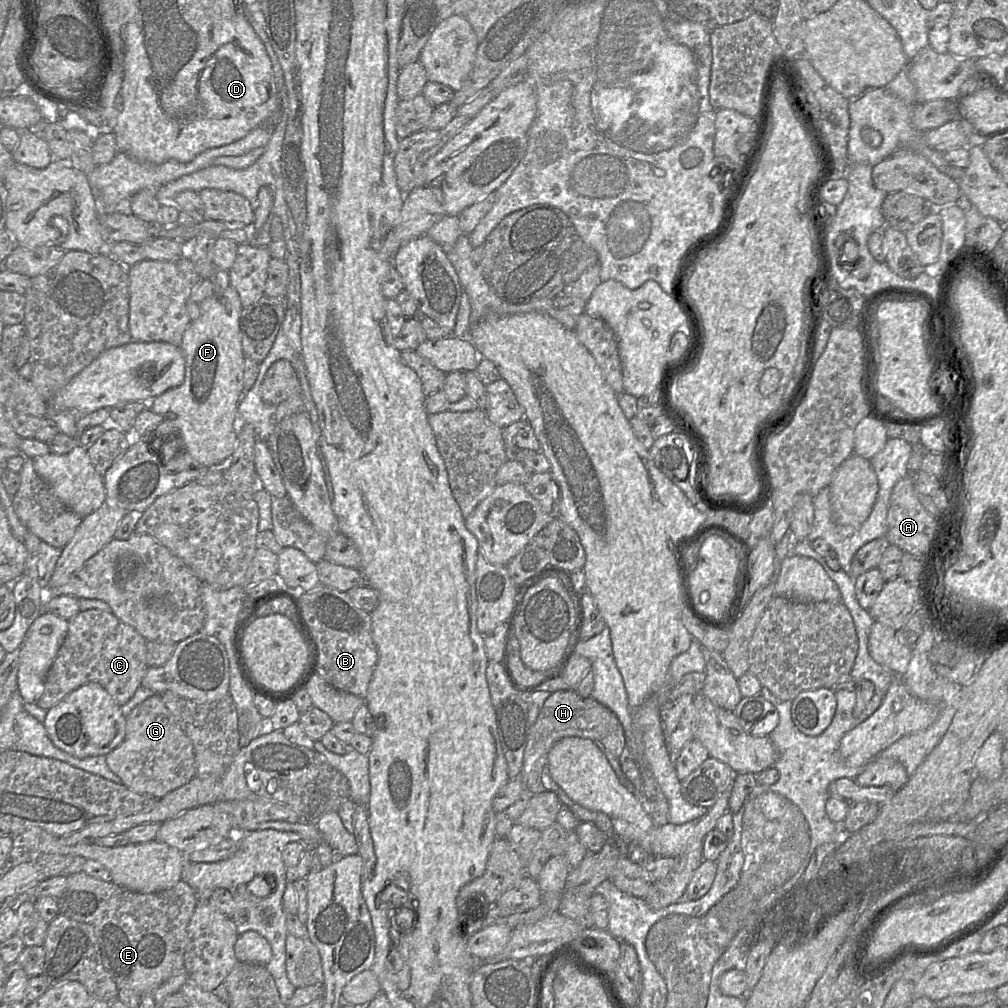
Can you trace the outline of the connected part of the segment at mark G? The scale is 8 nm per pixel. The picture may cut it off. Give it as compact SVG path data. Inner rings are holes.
M160 694L147 698L126 717L124 740L106 755L106 761L124 786L158 799L196 776L193 743L165 706Z

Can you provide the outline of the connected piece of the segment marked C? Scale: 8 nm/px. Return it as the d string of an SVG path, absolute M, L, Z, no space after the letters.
M80 611L68 621L67 634L47 672L37 705L47 711L70 692L89 682L99 683L118 705L125 705L142 685L149 668L146 643L141 634L112 612Z

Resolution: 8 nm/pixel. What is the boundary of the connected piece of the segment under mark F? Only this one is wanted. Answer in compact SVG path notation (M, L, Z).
M229 285L222 293L214 293L201 303L201 314L186 329L180 346L185 358L183 383L156 397L150 409L174 422L179 429L186 451L198 463L206 467L224 466L235 451L238 439L238 406L245 395L244 353L240 316L242 304L237 290Z

